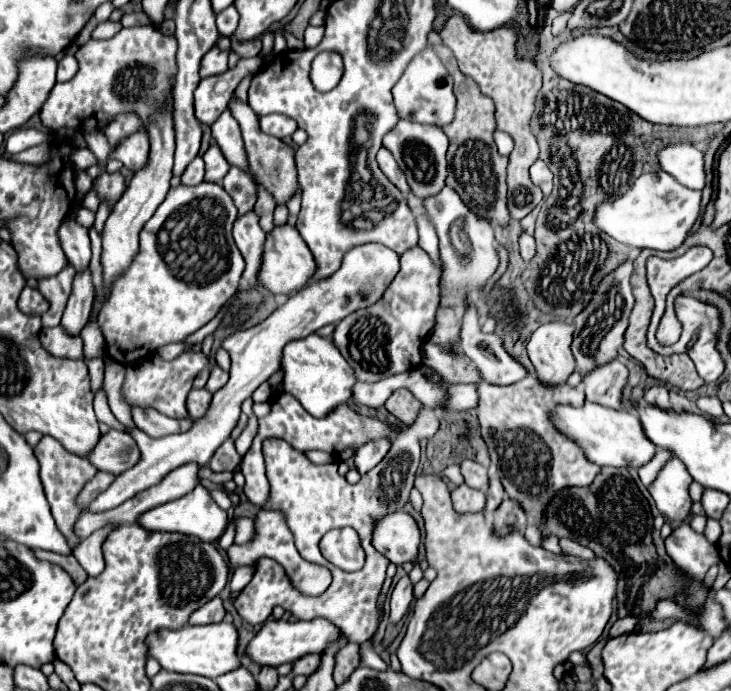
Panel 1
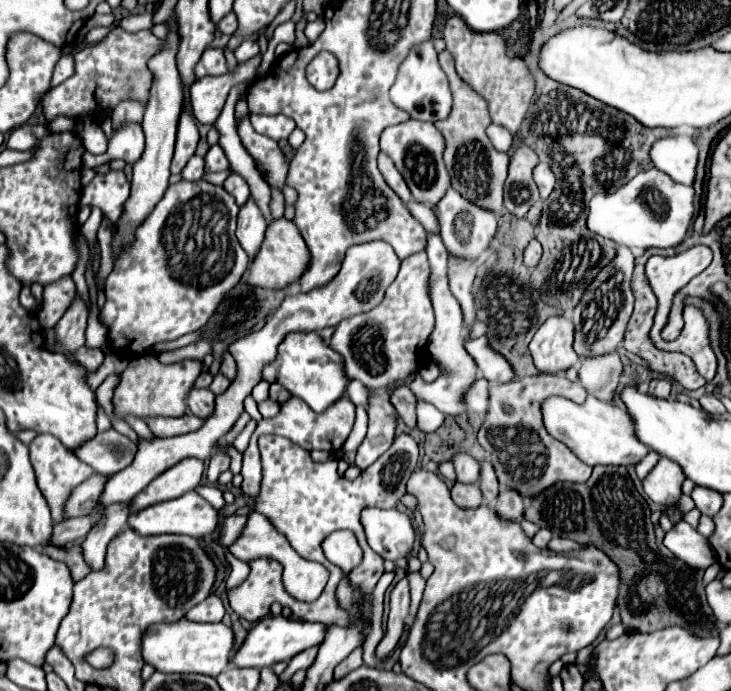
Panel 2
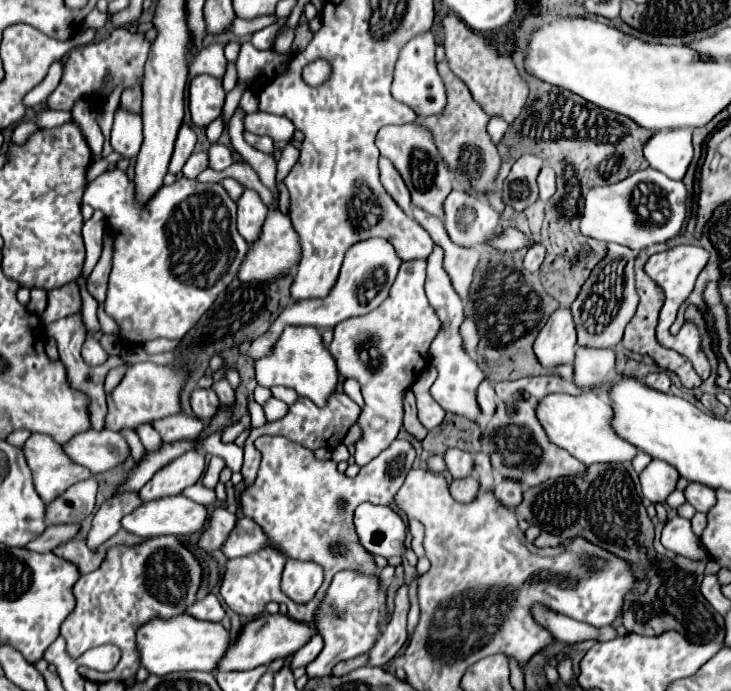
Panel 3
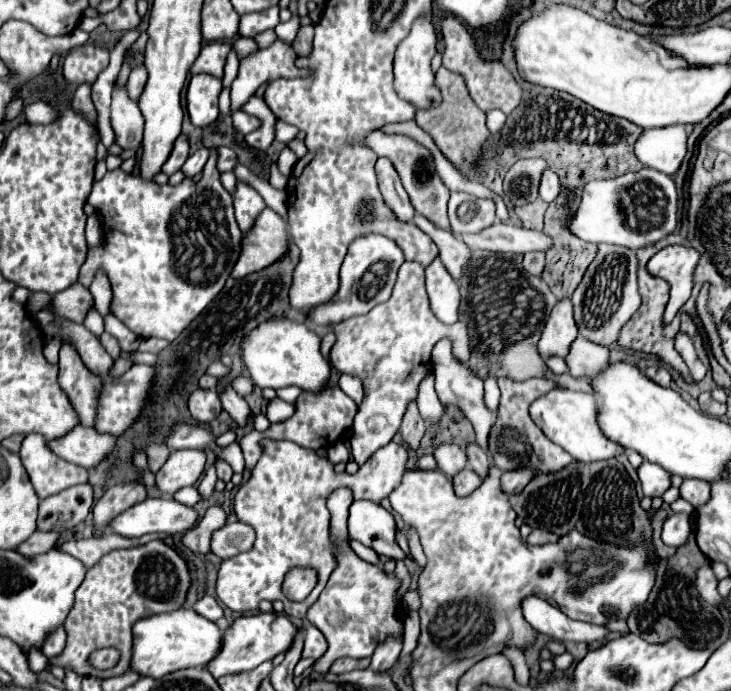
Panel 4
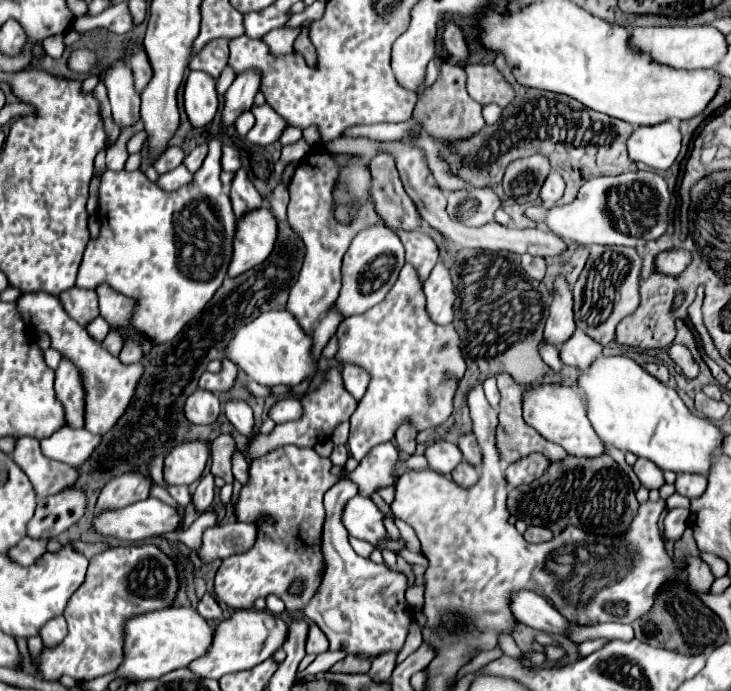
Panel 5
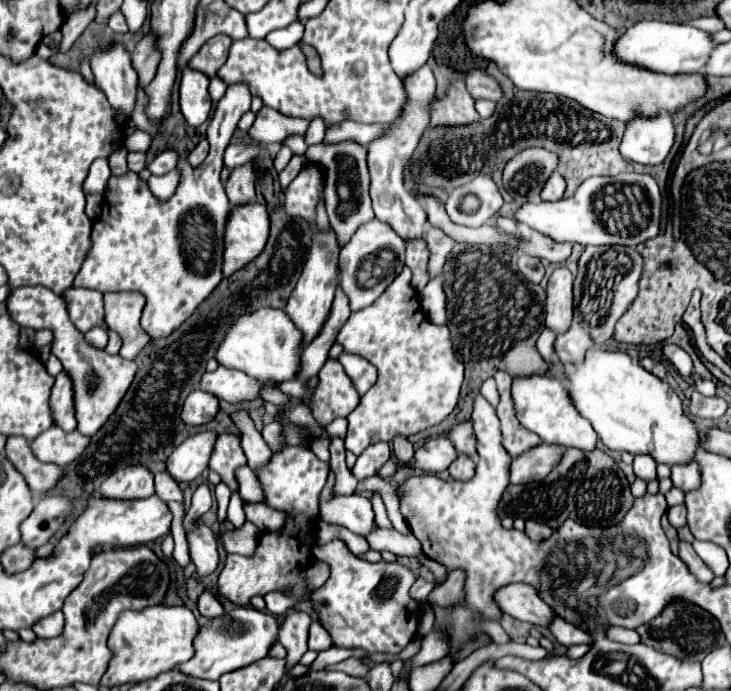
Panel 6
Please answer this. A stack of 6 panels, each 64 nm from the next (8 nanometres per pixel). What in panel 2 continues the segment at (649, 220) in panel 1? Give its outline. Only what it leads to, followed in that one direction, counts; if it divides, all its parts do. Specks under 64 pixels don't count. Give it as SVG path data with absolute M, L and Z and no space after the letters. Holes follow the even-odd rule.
M652 168L646 172L640 172L630 182L620 186L612 194L594 194L588 202L588 220L586 226L594 234L608 238L616 244L628 246L628 248L670 248L684 240L686 230L690 228L694 218L694 190L690 186L674 182L670 176L664 176L664 172ZM646 190L656 190L658 200L654 200L654 206L640 202L640 194Z

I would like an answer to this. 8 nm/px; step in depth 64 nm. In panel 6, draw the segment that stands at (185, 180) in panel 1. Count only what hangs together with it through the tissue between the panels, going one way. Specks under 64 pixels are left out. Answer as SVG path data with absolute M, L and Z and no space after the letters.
M204 138L204 140L200 140L200 142L198 142L198 146L190 152L188 162L190 162L192 166L196 166L196 164L200 164L200 162L206 158L206 154L208 154L208 140Z

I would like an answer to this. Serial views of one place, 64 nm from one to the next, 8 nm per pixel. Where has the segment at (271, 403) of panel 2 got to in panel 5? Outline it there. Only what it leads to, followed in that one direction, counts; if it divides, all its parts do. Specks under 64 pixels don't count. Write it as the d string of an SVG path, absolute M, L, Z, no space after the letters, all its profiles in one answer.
M282 398L282 400L278 400L272 406L272 410L270 410L270 418L276 424L302 418L302 404L300 404L300 400L298 398Z

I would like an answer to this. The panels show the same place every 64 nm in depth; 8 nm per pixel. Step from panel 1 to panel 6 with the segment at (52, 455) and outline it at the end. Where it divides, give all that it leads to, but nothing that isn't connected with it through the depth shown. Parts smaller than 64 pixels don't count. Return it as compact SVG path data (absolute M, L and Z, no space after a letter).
M8 436L6 456L14 464L14 468L24 476L34 496L40 496L42 492L48 492L56 486L56 480L60 478L60 466L40 464L40 460L32 456L28 440L24 440L22 436Z

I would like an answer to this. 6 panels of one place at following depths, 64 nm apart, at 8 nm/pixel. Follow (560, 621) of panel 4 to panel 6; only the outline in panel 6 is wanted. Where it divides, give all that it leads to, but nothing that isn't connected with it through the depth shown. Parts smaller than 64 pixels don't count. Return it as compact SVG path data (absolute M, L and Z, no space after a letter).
M506 584L494 592L496 606L516 620L546 628L554 616L550 606L530 584Z

